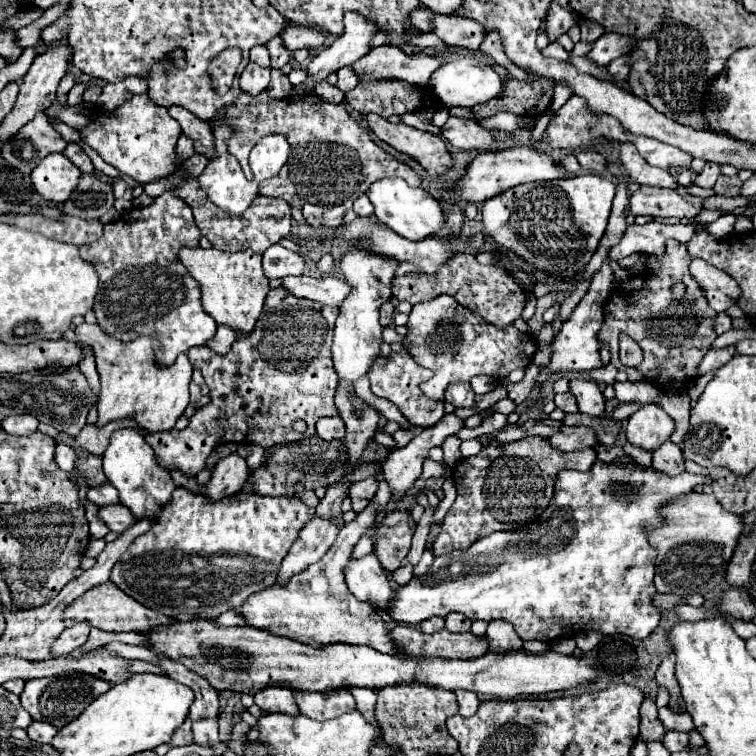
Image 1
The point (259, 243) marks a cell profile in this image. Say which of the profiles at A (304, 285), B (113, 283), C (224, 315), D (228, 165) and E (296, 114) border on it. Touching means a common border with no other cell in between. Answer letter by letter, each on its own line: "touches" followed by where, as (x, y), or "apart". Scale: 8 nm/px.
A: apart
B: touches (189, 208)
C: touches (236, 250)
D: touches (220, 208)
E: touches (276, 197)

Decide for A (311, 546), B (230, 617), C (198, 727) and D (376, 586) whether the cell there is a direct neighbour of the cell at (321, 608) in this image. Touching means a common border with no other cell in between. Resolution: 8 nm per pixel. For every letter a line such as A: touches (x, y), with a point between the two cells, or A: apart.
A: touches (314, 562)
B: touches (240, 616)
C: apart
D: touches (351, 592)

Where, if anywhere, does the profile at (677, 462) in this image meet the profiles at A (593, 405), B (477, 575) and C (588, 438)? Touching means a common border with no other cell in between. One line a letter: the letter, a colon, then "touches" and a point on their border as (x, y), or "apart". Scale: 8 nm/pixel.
A: apart
B: touches (665, 472)
C: apart

